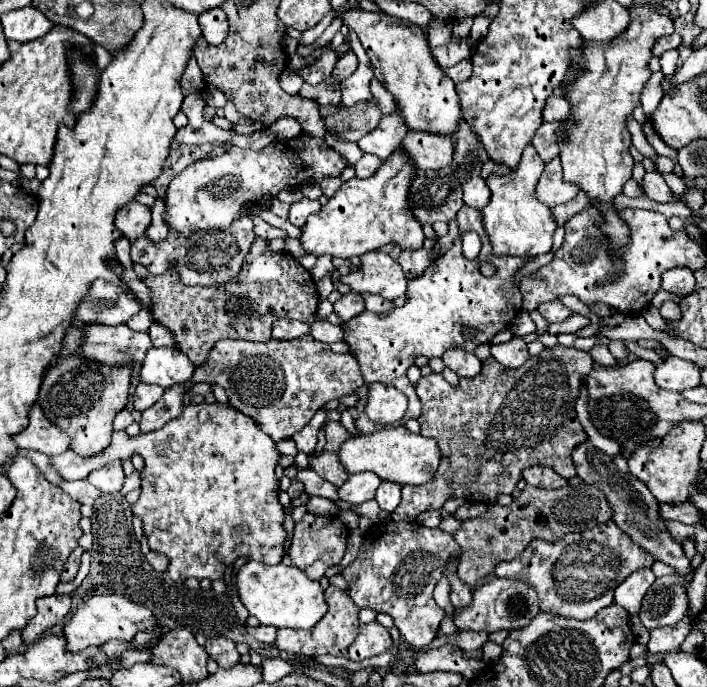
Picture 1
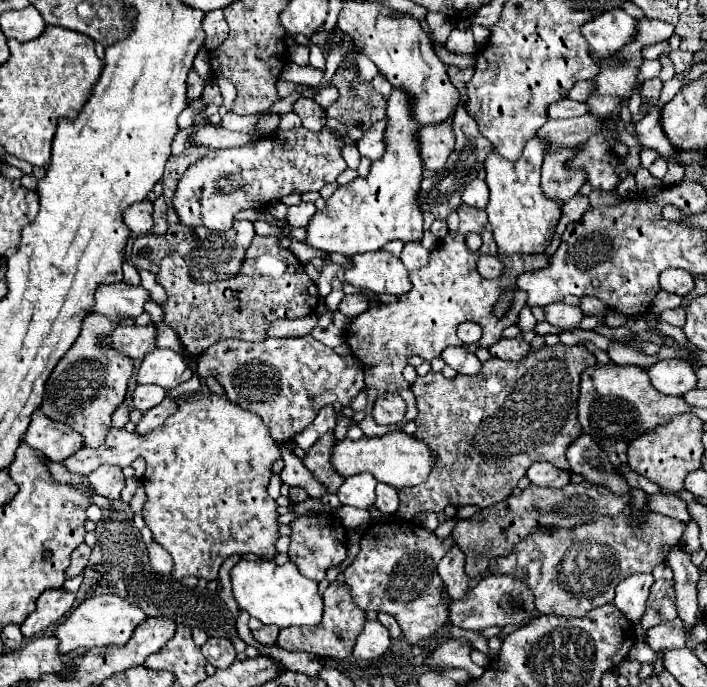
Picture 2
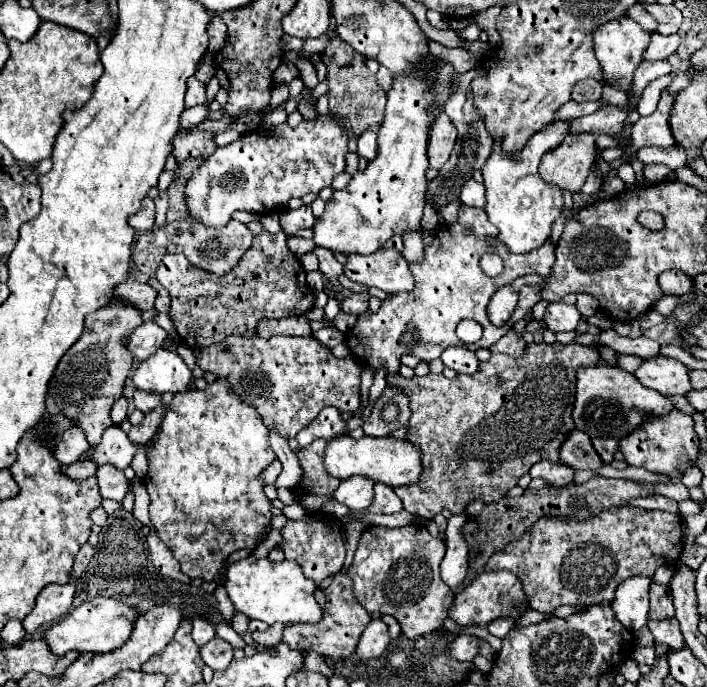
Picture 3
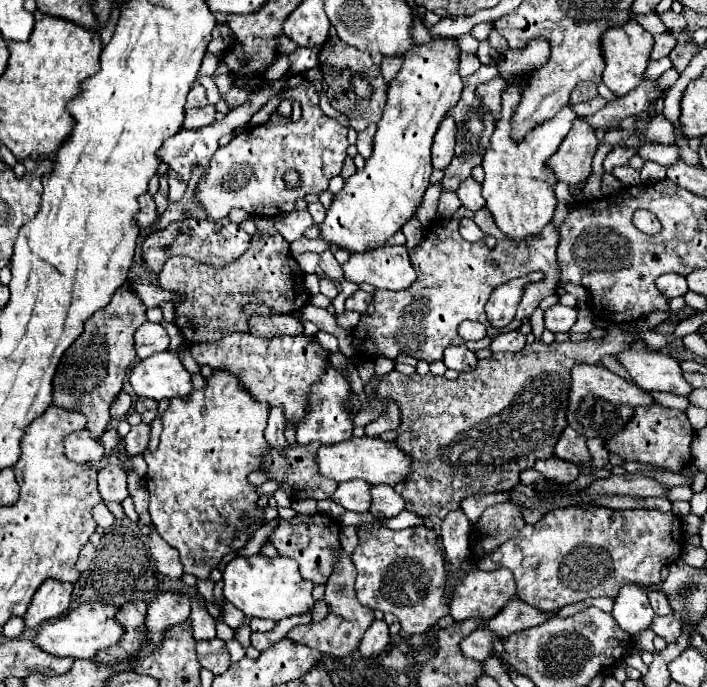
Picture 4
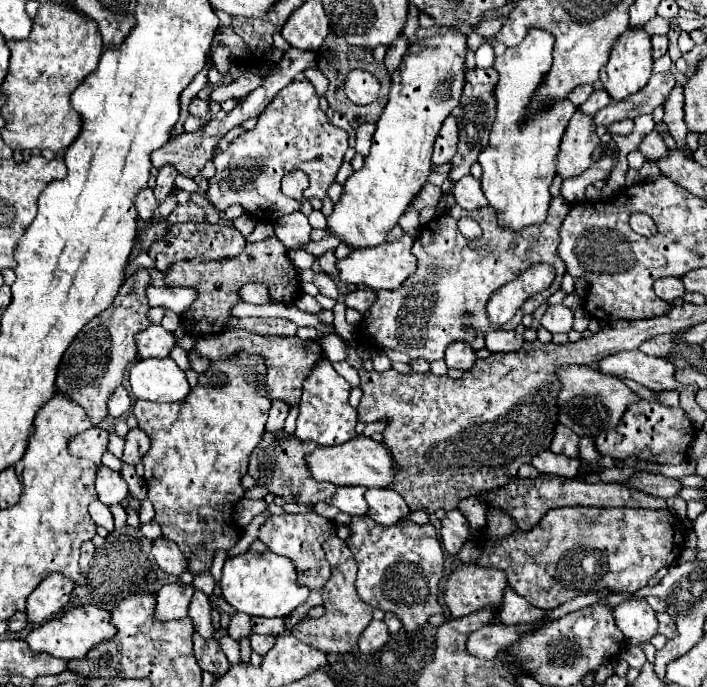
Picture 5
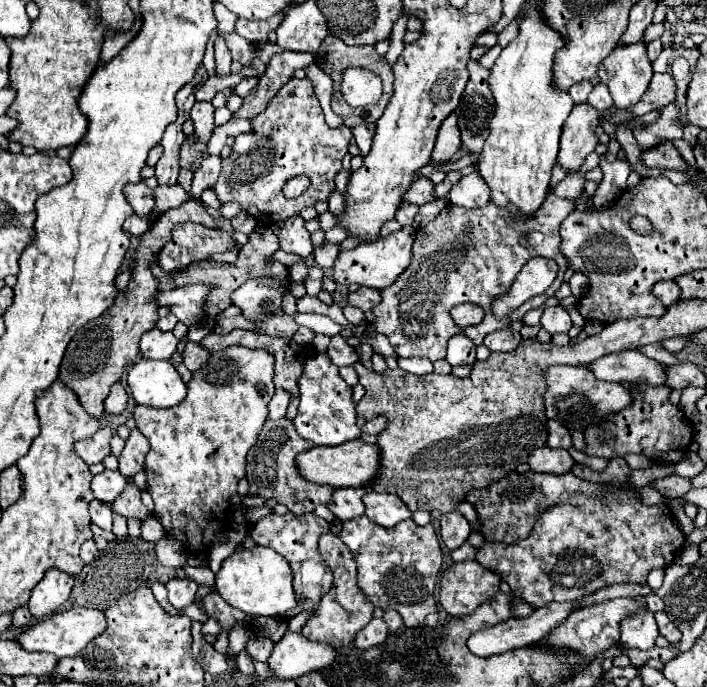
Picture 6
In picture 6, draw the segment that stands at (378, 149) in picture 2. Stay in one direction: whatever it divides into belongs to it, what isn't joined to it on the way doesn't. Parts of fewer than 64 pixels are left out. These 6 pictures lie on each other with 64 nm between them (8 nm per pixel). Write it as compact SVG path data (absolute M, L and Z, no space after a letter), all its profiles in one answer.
M362 124L362 126L356 126L356 128L352 130L354 140L356 140L356 144L358 144L358 148L360 148L360 154L362 154L362 156L366 156L366 154L370 152L370 144L372 144L374 130L376 130L376 126L374 126L374 124Z

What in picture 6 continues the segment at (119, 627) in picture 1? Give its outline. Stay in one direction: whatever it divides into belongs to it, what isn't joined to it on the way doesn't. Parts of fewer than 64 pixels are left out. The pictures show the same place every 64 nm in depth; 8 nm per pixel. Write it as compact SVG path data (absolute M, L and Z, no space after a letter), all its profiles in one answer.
M76 606L68 612L58 612L58 614L52 614L50 618L36 622L32 628L22 632L16 640L28 652L50 652L56 658L66 658L66 656L80 654L84 646L88 646L96 636L100 636L100 632L104 632L104 628L106 628L106 620L104 620L102 610Z

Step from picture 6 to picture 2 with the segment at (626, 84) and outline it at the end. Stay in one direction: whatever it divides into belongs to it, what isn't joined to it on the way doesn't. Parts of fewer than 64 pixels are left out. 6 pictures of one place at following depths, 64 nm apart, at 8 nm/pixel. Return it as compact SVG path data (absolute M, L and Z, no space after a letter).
M622 8L608 10L596 20L584 24L584 38L588 40L596 58L610 58L636 34L636 20Z

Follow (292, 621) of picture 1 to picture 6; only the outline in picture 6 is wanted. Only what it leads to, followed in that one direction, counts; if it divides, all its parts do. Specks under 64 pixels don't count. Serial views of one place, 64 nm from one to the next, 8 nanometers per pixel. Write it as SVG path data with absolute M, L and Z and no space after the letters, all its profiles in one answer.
M256 546L254 550L240 550L228 556L222 562L220 572L216 574L216 590L218 594L234 608L250 614L250 616L280 616L288 614L296 608L296 592L292 588L292 570L288 568L288 560L276 554L272 548Z

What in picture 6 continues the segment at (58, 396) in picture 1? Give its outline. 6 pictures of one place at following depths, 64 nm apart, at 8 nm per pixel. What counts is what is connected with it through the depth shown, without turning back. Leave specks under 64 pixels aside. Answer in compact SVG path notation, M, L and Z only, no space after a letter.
M188 200L178 208L166 210L160 218L154 220L150 230L142 234L142 244L134 256L134 272L132 272L132 278L130 278L130 284L126 286L126 290L122 290L116 296L114 304L104 314L100 314L96 320L88 322L86 326L82 326L66 348L58 378L72 392L76 392L80 404L84 406L84 410L90 416L96 416L96 418L104 416L104 400L106 400L110 388L120 380L120 376L128 364L128 358L138 358L140 336L146 330L152 330L158 322L158 314L156 314L158 306L154 302L154 294L158 290L158 280L150 272L150 264L156 262L156 252L160 252L164 242L170 240L170 230L180 222L196 222L196 224L204 224L208 228L216 228L212 216L204 210L204 206L198 200Z

